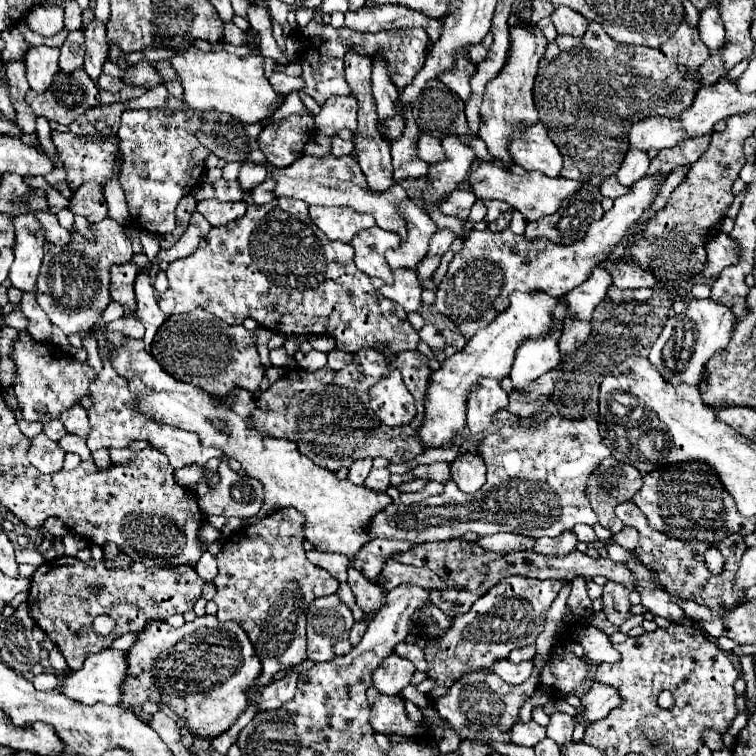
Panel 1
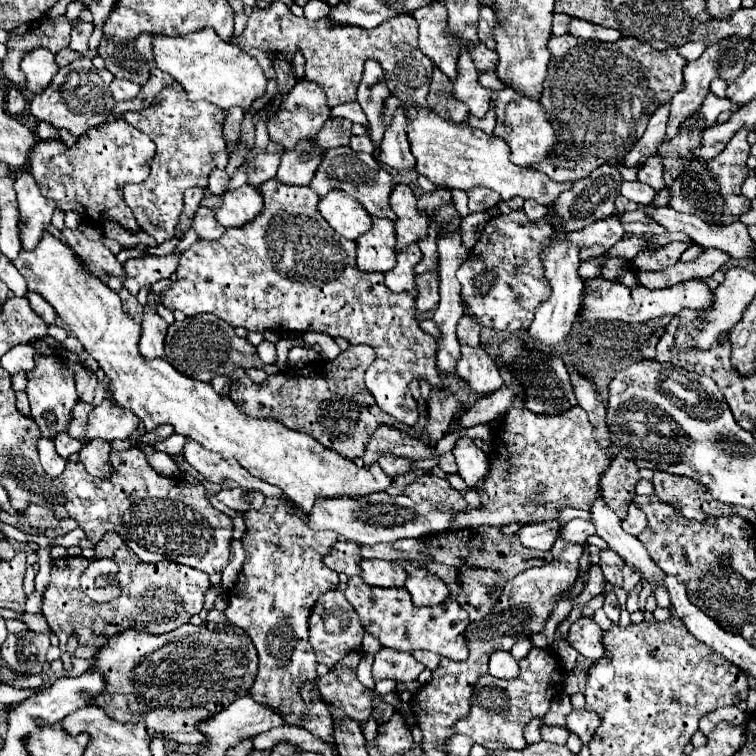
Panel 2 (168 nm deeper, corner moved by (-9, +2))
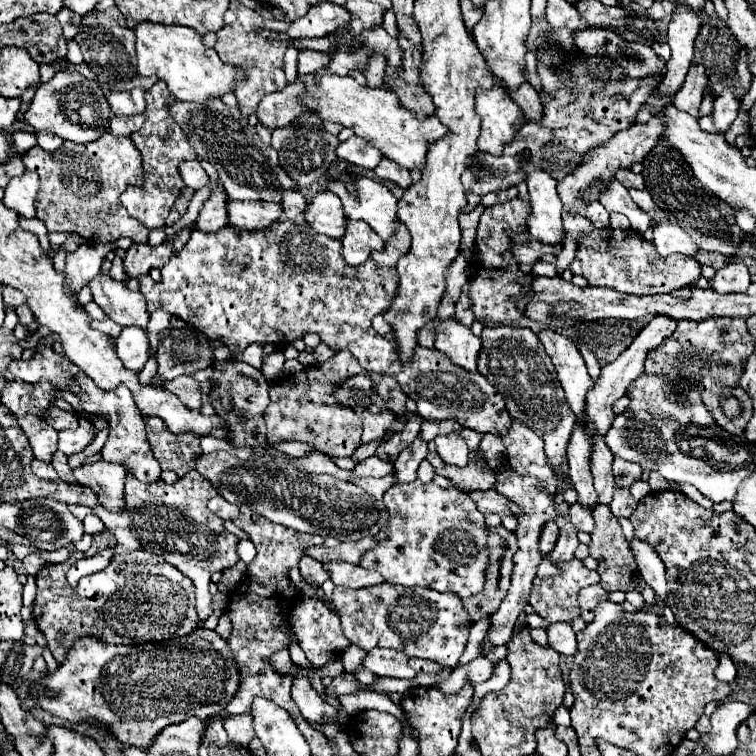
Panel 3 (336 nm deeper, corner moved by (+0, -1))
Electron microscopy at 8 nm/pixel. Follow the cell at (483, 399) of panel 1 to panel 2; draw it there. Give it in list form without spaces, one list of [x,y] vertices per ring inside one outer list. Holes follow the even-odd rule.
[[[461,348],[461,360],[457,362],[457,374],[473,390],[477,398],[483,398],[503,386],[497,362],[485,352],[485,348]]]

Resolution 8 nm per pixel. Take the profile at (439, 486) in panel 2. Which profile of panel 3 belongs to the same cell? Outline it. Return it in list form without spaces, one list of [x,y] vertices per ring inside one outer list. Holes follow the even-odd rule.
[[[420,479],[406,483],[406,485],[394,485],[384,493],[384,505],[388,511],[388,523],[378,531],[374,537],[378,545],[360,559],[360,567],[378,571],[386,581],[390,583],[400,583],[400,585],[420,585],[420,587],[430,587],[436,591],[450,591],[460,595],[462,599],[470,595],[478,595],[484,587],[486,581],[486,567],[488,567],[488,557],[490,553],[486,551],[486,523],[484,515],[476,509],[476,503],[468,497],[468,493],[448,487],[442,489],[434,483],[422,483]]]

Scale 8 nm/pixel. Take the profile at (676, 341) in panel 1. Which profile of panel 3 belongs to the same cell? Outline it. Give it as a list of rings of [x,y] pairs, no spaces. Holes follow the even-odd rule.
[[[730,261],[726,267],[716,271],[712,279],[712,289],[718,293],[740,293],[750,285],[750,271],[742,261]]]

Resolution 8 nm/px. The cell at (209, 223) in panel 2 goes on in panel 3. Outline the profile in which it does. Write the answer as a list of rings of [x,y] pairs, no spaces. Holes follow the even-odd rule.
[[[218,183],[200,209],[200,215],[196,221],[196,227],[200,231],[216,233],[226,225],[226,199],[228,199],[228,195],[226,195],[222,183]]]

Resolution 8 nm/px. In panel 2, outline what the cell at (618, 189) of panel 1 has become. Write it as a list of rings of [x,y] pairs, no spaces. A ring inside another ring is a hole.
[[[635,180],[635,182],[623,182],[621,184],[621,196],[633,200],[635,204],[647,206],[653,200],[655,190],[651,186],[647,186],[647,184],[639,182],[639,180]]]

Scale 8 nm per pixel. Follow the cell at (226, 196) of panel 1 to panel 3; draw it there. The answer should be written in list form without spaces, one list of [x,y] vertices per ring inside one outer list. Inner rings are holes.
[[[198,159],[180,163],[180,175],[182,175],[184,185],[190,187],[190,189],[194,189],[194,191],[202,189],[202,187],[208,183],[208,175],[206,175],[206,171],[202,169],[202,165],[200,165]]]

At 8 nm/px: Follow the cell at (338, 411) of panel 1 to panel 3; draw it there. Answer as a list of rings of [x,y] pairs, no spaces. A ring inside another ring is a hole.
[[[340,349],[322,365],[314,365],[274,381],[270,385],[270,405],[264,413],[268,425],[268,443],[304,441],[330,457],[352,455],[362,443],[362,423],[350,407],[338,407],[334,403],[334,389],[340,381],[358,373],[366,371],[362,371],[360,363],[354,359],[354,355],[350,355],[350,351]]]

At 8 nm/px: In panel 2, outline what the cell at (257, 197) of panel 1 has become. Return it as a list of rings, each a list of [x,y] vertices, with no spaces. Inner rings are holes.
[[[309,140],[299,142],[295,146],[295,150],[281,154],[281,164],[279,164],[275,180],[279,184],[287,184],[287,186],[309,184],[319,166],[321,154],[323,154],[323,150],[315,142],[309,142]]]

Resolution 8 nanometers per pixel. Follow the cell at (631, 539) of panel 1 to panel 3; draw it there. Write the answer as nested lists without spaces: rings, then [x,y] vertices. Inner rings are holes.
[[[616,489],[610,509],[616,517],[630,517],[634,513],[636,505],[638,505],[638,501],[630,495],[628,489]]]

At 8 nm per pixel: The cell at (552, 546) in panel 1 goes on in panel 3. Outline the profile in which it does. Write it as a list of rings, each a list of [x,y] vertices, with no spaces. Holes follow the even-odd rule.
[[[576,501],[576,503],[570,507],[570,523],[572,523],[578,531],[590,533],[590,531],[594,529],[594,519],[592,519],[590,507],[582,507],[582,503]]]

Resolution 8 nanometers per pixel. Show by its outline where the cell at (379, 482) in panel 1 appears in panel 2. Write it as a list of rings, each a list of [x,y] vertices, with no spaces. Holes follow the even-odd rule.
[[[381,456],[379,458],[379,466],[383,468],[383,472],[393,480],[395,476],[401,476],[405,472],[409,472],[411,460],[409,458],[391,458],[391,456]]]

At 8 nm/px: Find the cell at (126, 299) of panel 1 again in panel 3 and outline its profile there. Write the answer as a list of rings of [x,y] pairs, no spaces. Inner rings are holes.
[[[184,227],[178,235],[174,235],[174,239],[160,243],[158,247],[150,247],[148,243],[134,243],[128,249],[128,255],[124,259],[124,269],[130,277],[138,277],[138,275],[146,275],[152,267],[162,269],[166,265],[166,261],[184,247],[184,243],[188,241],[192,233],[192,227]]]

